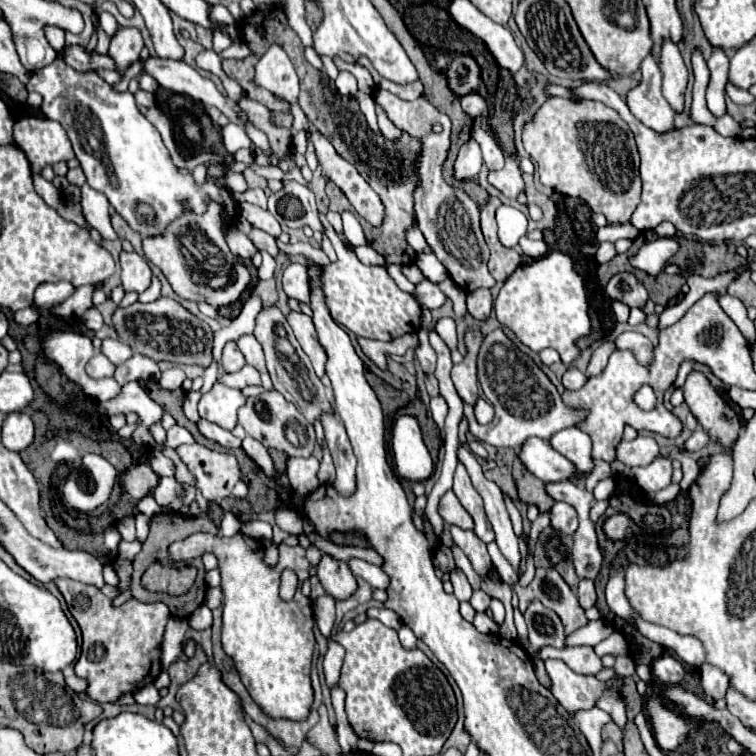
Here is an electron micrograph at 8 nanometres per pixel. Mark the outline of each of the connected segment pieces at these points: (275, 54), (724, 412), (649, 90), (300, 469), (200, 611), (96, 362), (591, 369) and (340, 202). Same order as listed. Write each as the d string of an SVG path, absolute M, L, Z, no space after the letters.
M273 44L255 64L255 84L281 96L291 104L293 114L292 128L296 131L305 130L308 138L308 147L305 154L307 166L315 171L318 160L314 146L310 140L310 127L308 119L298 104L299 78L295 74L295 68L285 54L285 50L277 44Z
M689 372L685 384L685 402L703 426L703 430L717 438L719 444L731 446L733 440L739 436L741 422L737 412L725 402L725 398L711 386L703 372Z
M647 56L641 64L641 72L643 72L641 84L627 94L629 110L647 128L659 134L671 132L675 128L673 124L675 112L661 94L661 70L657 58Z
M309 456L307 460L289 458L287 478L291 482L291 488L301 496L307 496L309 492L313 492L319 486L317 470L319 470L319 460L315 456Z
M201 604L191 616L189 616L189 626L193 628L193 630L205 630L205 628L209 628L213 624L213 614L211 614L211 610L205 606L205 604Z
M95 354L89 362L87 362L87 374L95 380L99 378L107 378L107 376L113 376L115 372L115 364L105 356L105 354Z
M609 342L599 344L599 346L593 350L593 354L591 354L591 360L589 360L589 366L587 366L587 370L585 370L585 376L589 378L589 376L595 376L595 374L601 374L603 368L607 366L609 354L611 354L611 344L609 344Z
M331 182L327 184L327 196L329 196L329 210L337 210L337 212L347 210L349 202L345 200L345 194Z

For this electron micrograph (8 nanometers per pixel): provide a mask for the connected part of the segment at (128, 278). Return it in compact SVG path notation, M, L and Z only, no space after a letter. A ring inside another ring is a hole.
M121 252L121 282L125 292L145 292L151 284L151 268L137 252Z

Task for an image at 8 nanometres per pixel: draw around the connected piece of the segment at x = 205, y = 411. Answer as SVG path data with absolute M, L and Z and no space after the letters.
M221 382L201 396L199 400L199 414L201 418L219 424L225 430L233 430L237 424L237 410L245 404L245 396L237 388L229 388Z

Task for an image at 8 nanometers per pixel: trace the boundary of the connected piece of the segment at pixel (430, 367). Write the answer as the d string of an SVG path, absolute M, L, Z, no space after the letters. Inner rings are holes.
M421 328L417 332L419 336L419 348L417 348L417 360L421 364L421 370L425 374L433 374L435 372L435 352L429 346L429 330Z

